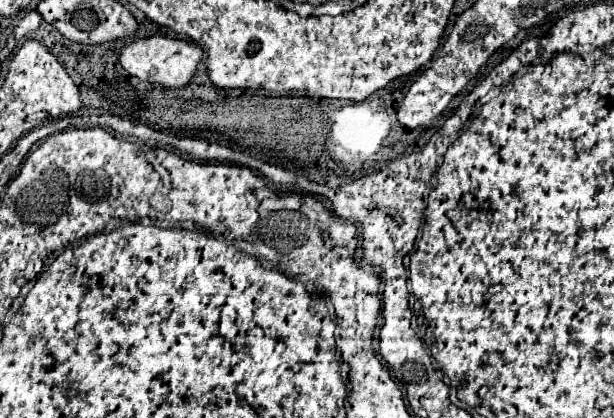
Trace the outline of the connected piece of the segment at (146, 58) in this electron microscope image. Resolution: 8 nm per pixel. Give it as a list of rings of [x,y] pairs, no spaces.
[[[154,35],[150,39],[136,39],[120,51],[120,63],[130,75],[142,81],[158,83],[166,89],[182,89],[190,85],[200,61],[202,61],[202,49],[198,45],[180,39],[170,39],[164,35]]]

